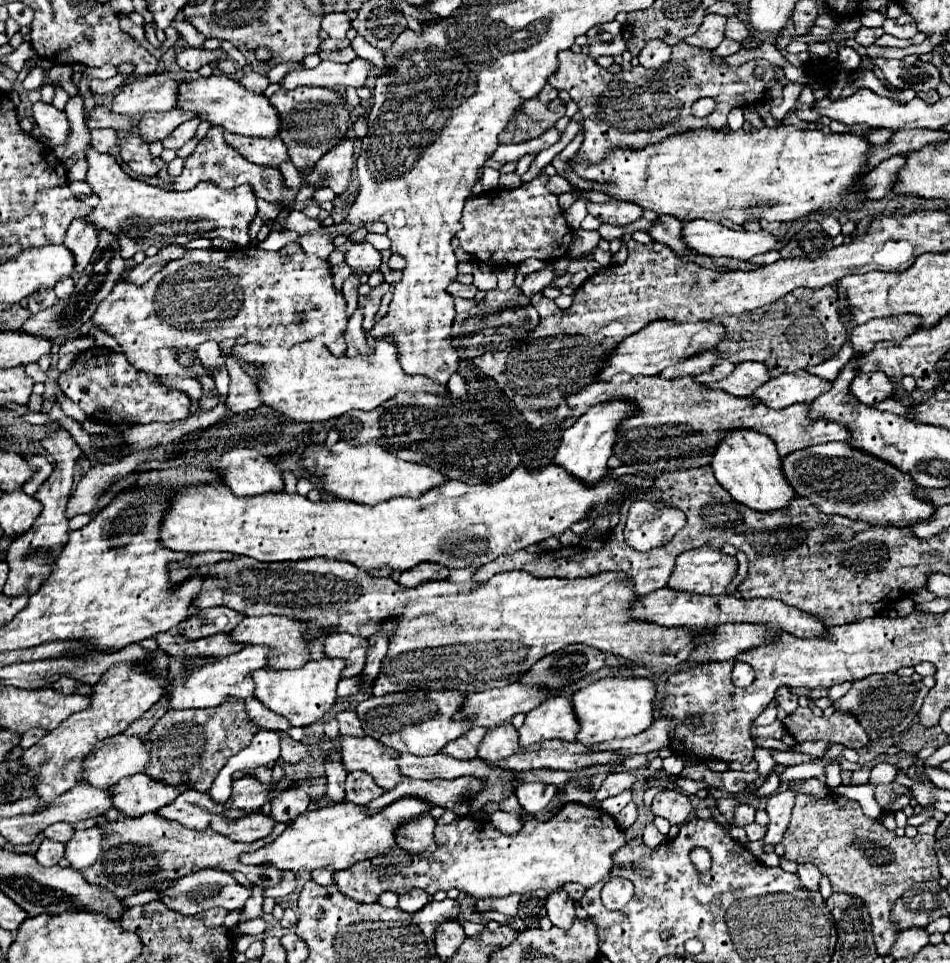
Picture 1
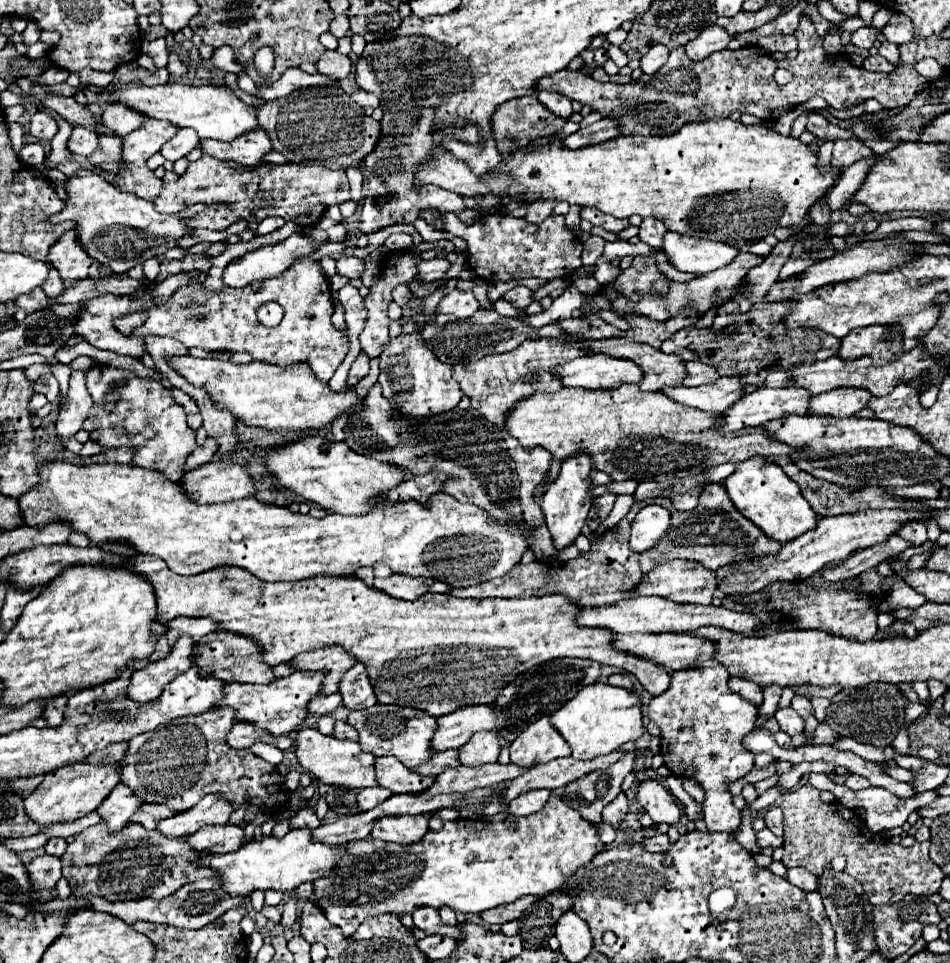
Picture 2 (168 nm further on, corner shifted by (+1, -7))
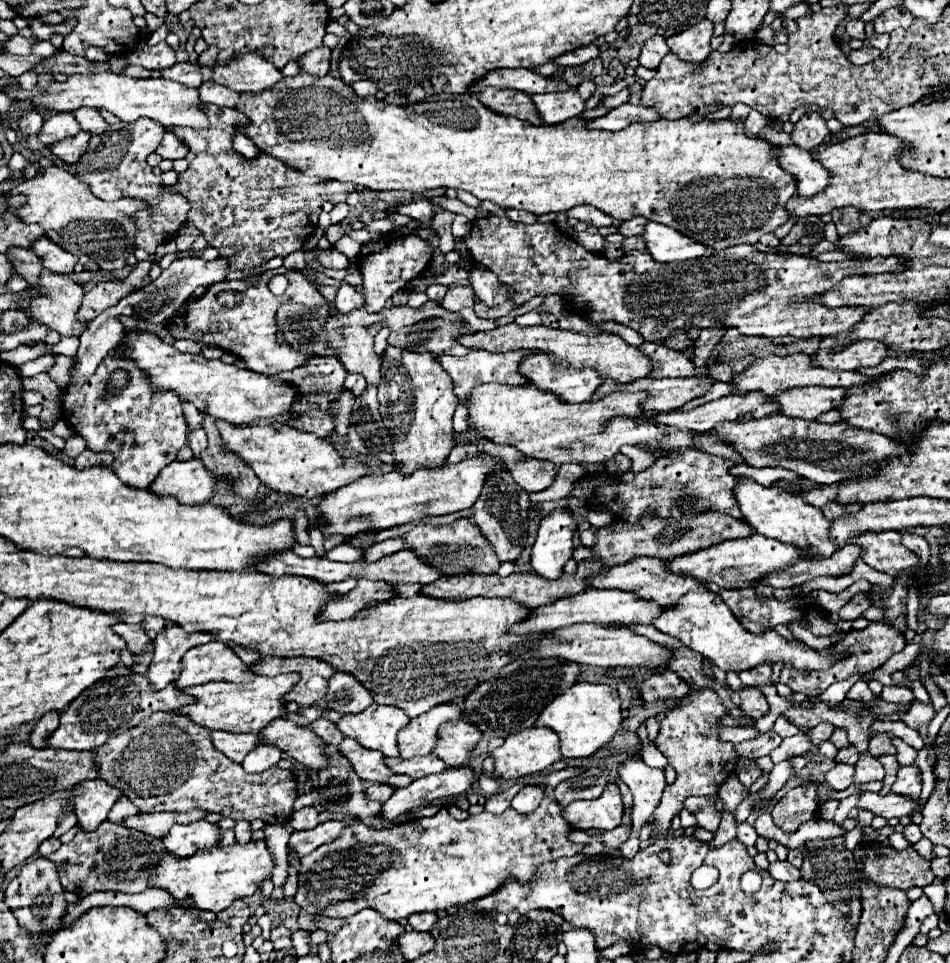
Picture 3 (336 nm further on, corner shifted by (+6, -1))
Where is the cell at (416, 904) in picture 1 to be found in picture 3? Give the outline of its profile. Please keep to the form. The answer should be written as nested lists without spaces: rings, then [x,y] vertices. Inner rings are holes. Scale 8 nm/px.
[[[419,912],[419,914],[409,916],[407,920],[409,920],[409,924],[411,924],[413,930],[427,932],[437,922],[437,914],[433,914],[433,912]]]

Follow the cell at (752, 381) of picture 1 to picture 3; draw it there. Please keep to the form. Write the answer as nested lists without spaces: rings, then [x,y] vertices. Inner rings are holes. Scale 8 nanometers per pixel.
[[[641,378],[629,384],[621,384],[615,380],[605,380],[597,392],[589,400],[599,400],[615,390],[631,390],[631,392],[647,392],[641,408],[645,412],[671,412],[685,406],[689,400],[703,396],[711,388],[711,378]]]

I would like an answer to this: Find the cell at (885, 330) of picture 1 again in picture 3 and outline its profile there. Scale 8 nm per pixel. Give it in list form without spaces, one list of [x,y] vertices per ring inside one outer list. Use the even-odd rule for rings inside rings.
[[[823,338],[813,354],[813,366],[829,370],[857,370],[861,366],[877,366],[887,354],[889,348],[875,340],[859,340],[837,348],[835,338]]]

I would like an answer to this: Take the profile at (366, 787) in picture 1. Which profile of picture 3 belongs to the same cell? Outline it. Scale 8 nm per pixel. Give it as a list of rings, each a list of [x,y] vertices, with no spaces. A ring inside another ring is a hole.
[[[371,784],[369,788],[367,788],[367,798],[369,800],[377,800],[377,802],[385,802],[385,800],[389,800],[389,796],[395,792],[395,788],[393,786],[389,786],[389,784]]]

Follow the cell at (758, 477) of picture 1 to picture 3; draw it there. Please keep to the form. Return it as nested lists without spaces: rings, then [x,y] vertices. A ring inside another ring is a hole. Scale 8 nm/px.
[[[737,478],[735,496],[737,496],[739,508],[745,516],[745,520],[749,522],[749,526],[755,532],[801,548],[801,556],[829,558],[829,556],[833,556],[835,550],[839,550],[837,544],[833,544],[833,540],[829,540],[829,524],[831,522],[823,516],[823,512],[819,508],[805,504],[803,496],[783,490],[777,484],[771,488],[765,488],[749,478]]]

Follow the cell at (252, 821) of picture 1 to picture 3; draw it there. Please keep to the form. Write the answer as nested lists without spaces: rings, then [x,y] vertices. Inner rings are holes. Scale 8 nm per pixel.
[[[197,820],[191,824],[177,824],[161,840],[165,850],[177,858],[189,858],[199,850],[211,850],[217,846],[221,828],[207,820]]]

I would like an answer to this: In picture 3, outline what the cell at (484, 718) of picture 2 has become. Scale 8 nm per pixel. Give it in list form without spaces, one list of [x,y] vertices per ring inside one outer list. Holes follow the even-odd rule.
[[[441,704],[437,708],[431,708],[429,712],[413,718],[411,724],[407,724],[397,736],[399,756],[401,758],[427,756],[437,742],[437,728],[443,722],[461,720],[461,714],[463,714],[461,706]]]

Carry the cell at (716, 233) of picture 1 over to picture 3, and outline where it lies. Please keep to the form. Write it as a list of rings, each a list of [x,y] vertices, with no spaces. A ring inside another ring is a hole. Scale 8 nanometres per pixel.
[[[649,222],[645,226],[643,240],[647,252],[657,262],[685,262],[685,260],[701,258],[707,252],[707,246],[657,222]]]

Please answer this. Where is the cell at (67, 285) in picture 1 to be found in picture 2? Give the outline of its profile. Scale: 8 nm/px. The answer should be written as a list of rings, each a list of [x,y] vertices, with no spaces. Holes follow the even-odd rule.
[[[54,268],[50,270],[48,280],[44,282],[42,290],[46,292],[46,296],[48,296],[48,298],[58,298],[58,296],[62,294],[62,290],[64,290],[64,282],[62,282],[62,278],[60,278],[58,270],[54,270]]]

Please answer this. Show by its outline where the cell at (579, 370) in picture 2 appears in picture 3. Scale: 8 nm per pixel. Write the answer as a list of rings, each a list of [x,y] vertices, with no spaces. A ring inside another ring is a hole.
[[[529,354],[521,360],[519,366],[521,376],[525,376],[527,384],[541,388],[543,392],[557,394],[559,400],[565,402],[585,402],[601,384],[601,378],[595,370],[583,368],[573,370],[565,366],[557,366],[551,356],[543,354]]]

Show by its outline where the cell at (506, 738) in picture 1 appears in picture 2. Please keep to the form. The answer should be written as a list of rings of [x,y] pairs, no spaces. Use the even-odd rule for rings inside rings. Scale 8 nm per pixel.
[[[476,732],[470,742],[460,748],[460,764],[462,766],[482,766],[488,762],[498,762],[500,756],[500,740],[496,732]]]

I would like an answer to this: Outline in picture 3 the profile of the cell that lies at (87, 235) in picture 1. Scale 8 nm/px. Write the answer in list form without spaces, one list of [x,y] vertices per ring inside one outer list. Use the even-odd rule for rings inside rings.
[[[45,236],[39,238],[37,242],[33,242],[31,250],[37,252],[37,256],[41,256],[41,260],[45,260],[45,268],[55,274],[71,274],[73,266],[77,264],[77,256],[65,252],[63,248],[59,248]]]

